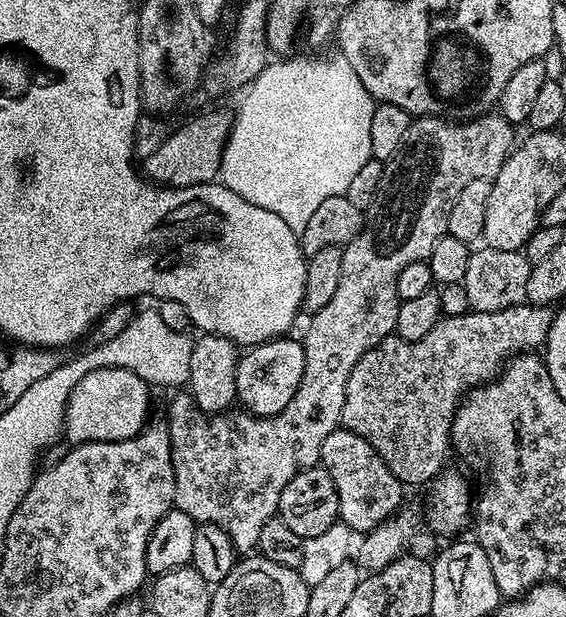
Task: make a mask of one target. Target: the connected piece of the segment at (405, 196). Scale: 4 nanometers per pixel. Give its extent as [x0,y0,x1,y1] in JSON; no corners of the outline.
[165,112,516,555]

